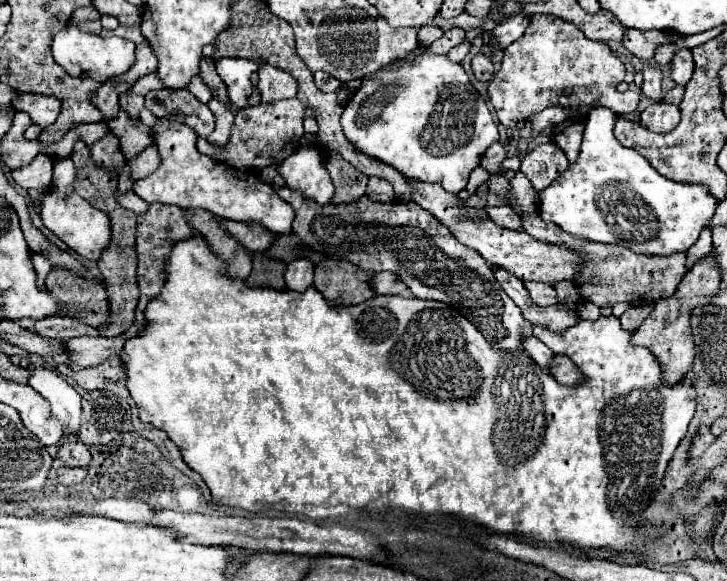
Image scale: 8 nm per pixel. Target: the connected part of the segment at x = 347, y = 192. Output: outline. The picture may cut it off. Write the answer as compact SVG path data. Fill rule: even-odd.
M327 153L323 159L323 165L335 185L335 195L331 197L331 203L353 203L361 195L365 195L367 179L363 173L357 173L349 161L343 157L337 157L337 153Z

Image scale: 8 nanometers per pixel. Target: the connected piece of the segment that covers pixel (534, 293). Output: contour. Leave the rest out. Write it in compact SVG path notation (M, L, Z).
M525 281L525 287L529 289L529 295L531 299L541 305L541 307L547 307L547 305L553 305L557 303L557 293L551 285L545 285L545 283L531 283L531 281Z

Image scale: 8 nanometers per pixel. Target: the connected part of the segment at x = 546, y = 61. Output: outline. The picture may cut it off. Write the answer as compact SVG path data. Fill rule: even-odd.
M533 15L533 21L529 29L525 31L525 35L505 49L501 69L499 73L495 73L493 81L489 83L489 99L497 111L499 121L505 127L515 127L519 121L525 121L533 113L541 113L549 105L579 109L583 113L579 119L583 119L585 113L589 113L589 109L599 107L599 105L609 107L615 115L625 115L637 109L639 93L632 90L618 92L617 85L623 81L623 77L625 77L625 67L621 59L609 49L607 43L597 43L597 41L587 39L581 33L581 29L577 29L573 23L561 21L559 17Z

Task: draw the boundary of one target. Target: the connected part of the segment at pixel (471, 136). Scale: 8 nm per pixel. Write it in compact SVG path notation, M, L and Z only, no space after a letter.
M423 53L415 61L399 59L365 77L353 99L345 105L341 125L345 137L361 153L389 163L405 177L425 183L439 183L445 191L453 195L465 189L469 175L481 163L485 149L499 141L497 125L493 123L487 105L481 103L481 97L471 85L463 67L449 61L445 55L435 53Z

